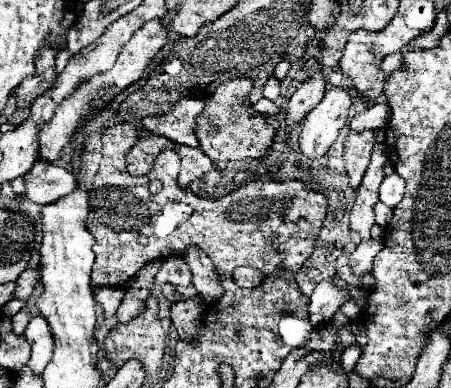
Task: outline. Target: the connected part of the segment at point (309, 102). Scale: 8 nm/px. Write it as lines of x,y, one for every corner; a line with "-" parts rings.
307,58
303,62
303,72
307,74
307,80
295,90
295,94
289,98
289,104
287,104
287,116
285,116
287,134
301,124
301,120
321,102
325,94
325,78
323,78
319,60

